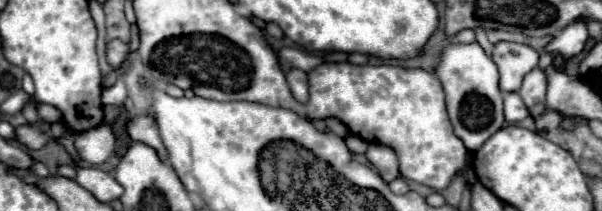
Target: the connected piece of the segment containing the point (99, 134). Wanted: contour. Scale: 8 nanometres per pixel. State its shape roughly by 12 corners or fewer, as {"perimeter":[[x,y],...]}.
{"perimeter":[[110,126],[76,134],[84,162],[102,164],[114,152]]}

